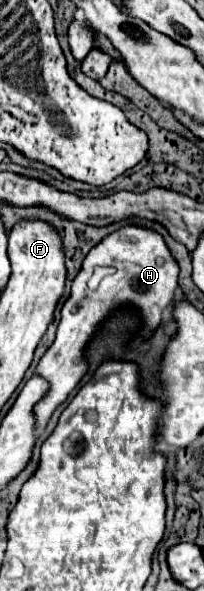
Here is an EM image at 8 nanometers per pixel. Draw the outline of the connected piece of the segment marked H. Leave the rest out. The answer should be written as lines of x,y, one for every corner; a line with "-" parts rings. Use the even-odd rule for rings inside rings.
123,226
109,234
105,240
101,240
97,246
91,248
87,258
83,260
81,272
75,276
71,286
71,296
61,308
61,322
57,328
57,338
51,344
51,348
43,354
39,360
35,374
41,374
49,382
49,390
45,392
45,398
41,398
41,404
37,402
33,410
33,428
37,430
37,436
45,430
51,414
67,400
69,392
79,384
81,376
87,370
87,364
83,360
83,348
87,340
97,330
99,322
117,306
121,304
133,304
141,318
143,318
143,336
147,338
151,330
155,330
161,322
163,308
171,302
175,290
177,290
177,278
179,278
179,266
173,254
169,252
165,238
145,226
-
95,266
113,266
115,274
105,276
97,290
89,290
87,282
95,270

